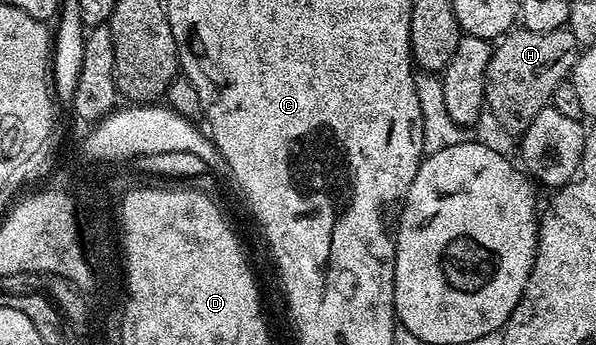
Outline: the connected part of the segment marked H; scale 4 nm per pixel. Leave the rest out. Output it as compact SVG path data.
M514 28L504 35L494 45L491 64L487 64L485 77L485 104L488 113L509 134L520 136L526 128L539 116L539 112L550 105L554 88L560 82L566 81L573 73L573 66L579 55L579 44L573 33L567 28L552 30L551 32L531 32L524 28Z

